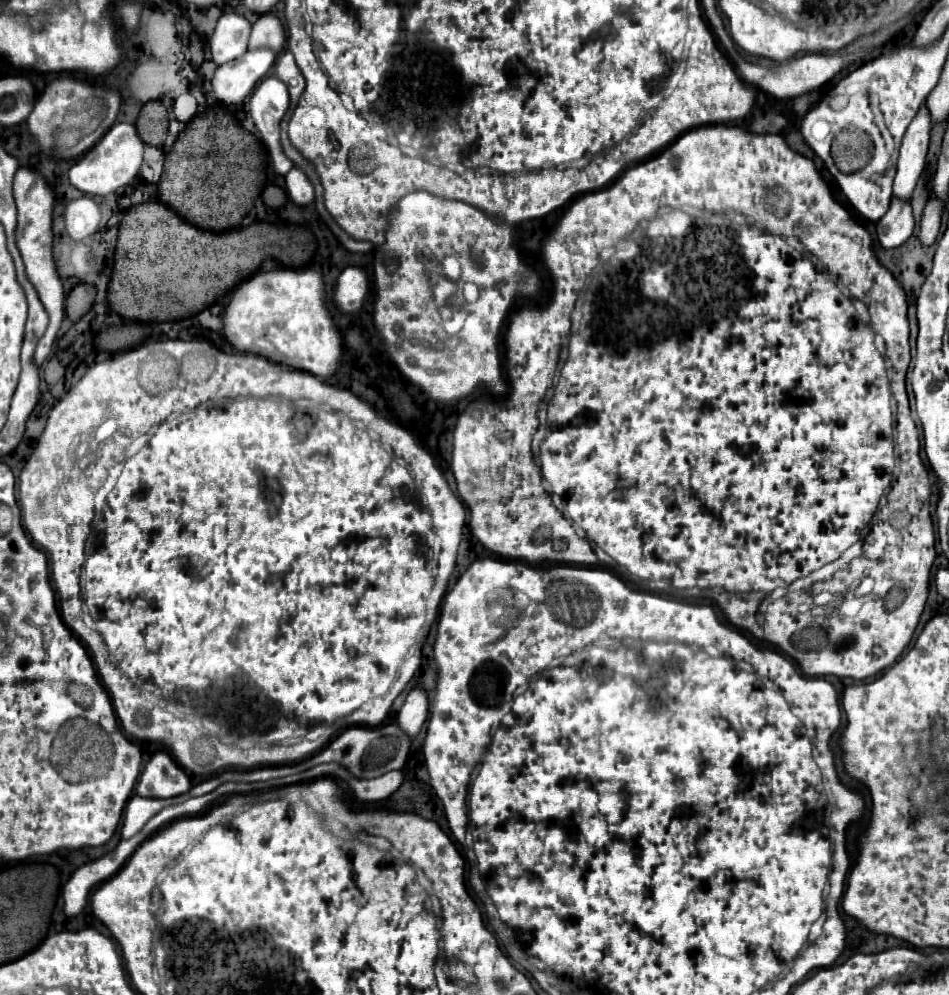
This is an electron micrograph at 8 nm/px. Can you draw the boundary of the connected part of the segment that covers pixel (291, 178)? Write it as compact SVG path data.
M293 168L287 176L285 176L285 192L289 196L289 200L295 204L295 206L307 206L313 202L313 186L311 182L307 180L307 176Z

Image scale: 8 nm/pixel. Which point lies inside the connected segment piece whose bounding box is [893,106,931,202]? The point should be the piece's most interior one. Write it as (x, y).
(911, 162)

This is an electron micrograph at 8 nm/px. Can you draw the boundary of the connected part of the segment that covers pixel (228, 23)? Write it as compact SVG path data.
M225 12L217 22L213 36L209 38L211 60L221 66L225 62L241 58L247 52L249 34L251 24L245 16L237 12Z

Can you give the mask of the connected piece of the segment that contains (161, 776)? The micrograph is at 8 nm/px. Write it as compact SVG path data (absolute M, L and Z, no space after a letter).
M159 750L145 764L135 794L145 798L175 798L187 794L189 788L191 780L185 770L165 750Z

